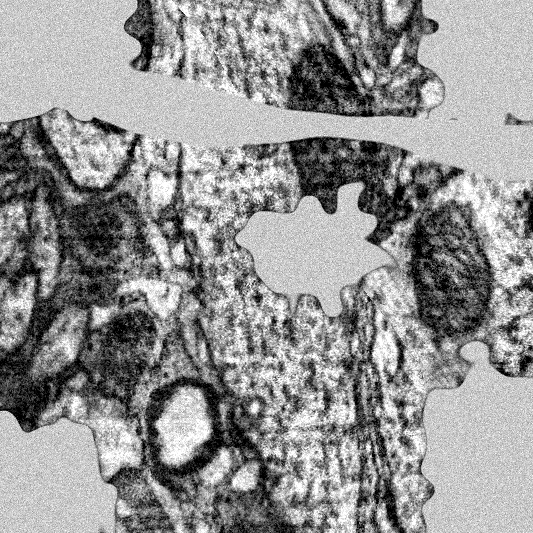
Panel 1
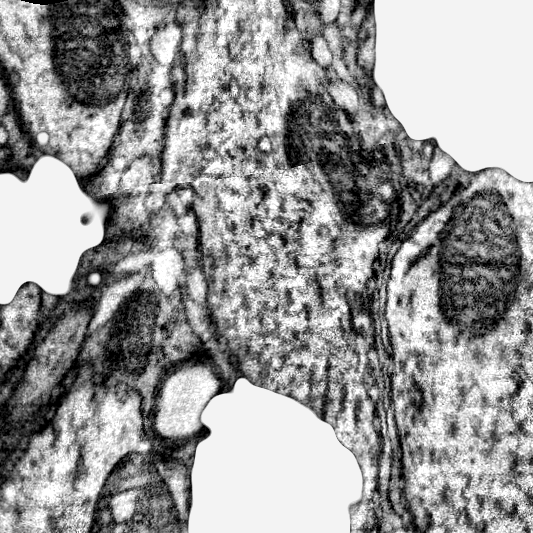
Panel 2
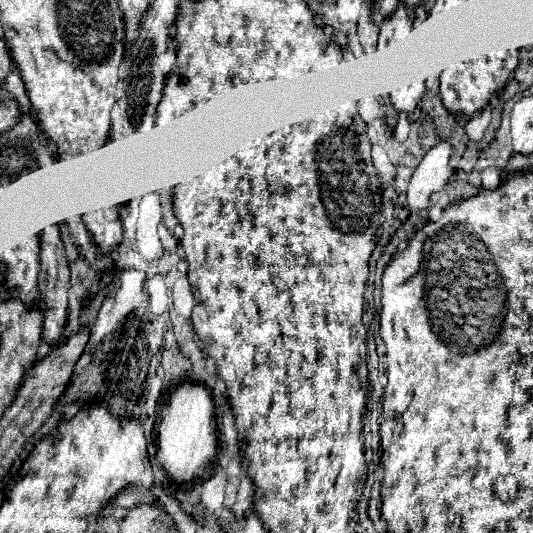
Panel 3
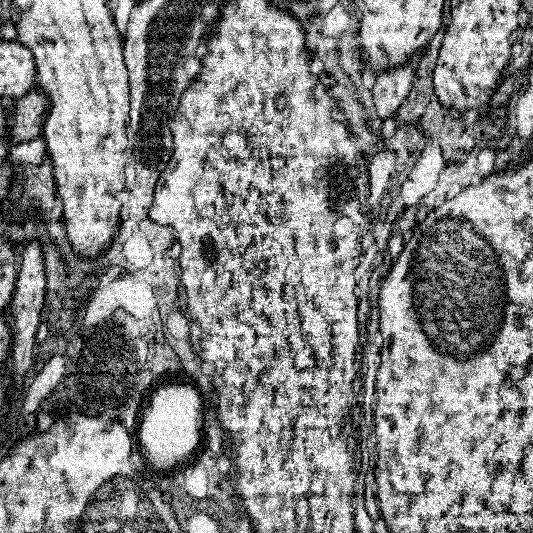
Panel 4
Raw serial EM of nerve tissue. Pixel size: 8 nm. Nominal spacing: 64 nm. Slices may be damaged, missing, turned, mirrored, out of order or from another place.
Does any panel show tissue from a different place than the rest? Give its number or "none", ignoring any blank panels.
none

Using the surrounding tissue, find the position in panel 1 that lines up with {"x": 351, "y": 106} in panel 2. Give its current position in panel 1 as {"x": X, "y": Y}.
{"x": 364, "y": 82}

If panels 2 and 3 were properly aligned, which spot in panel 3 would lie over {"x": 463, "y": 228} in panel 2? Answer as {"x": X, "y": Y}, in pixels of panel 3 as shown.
{"x": 442, "y": 246}

